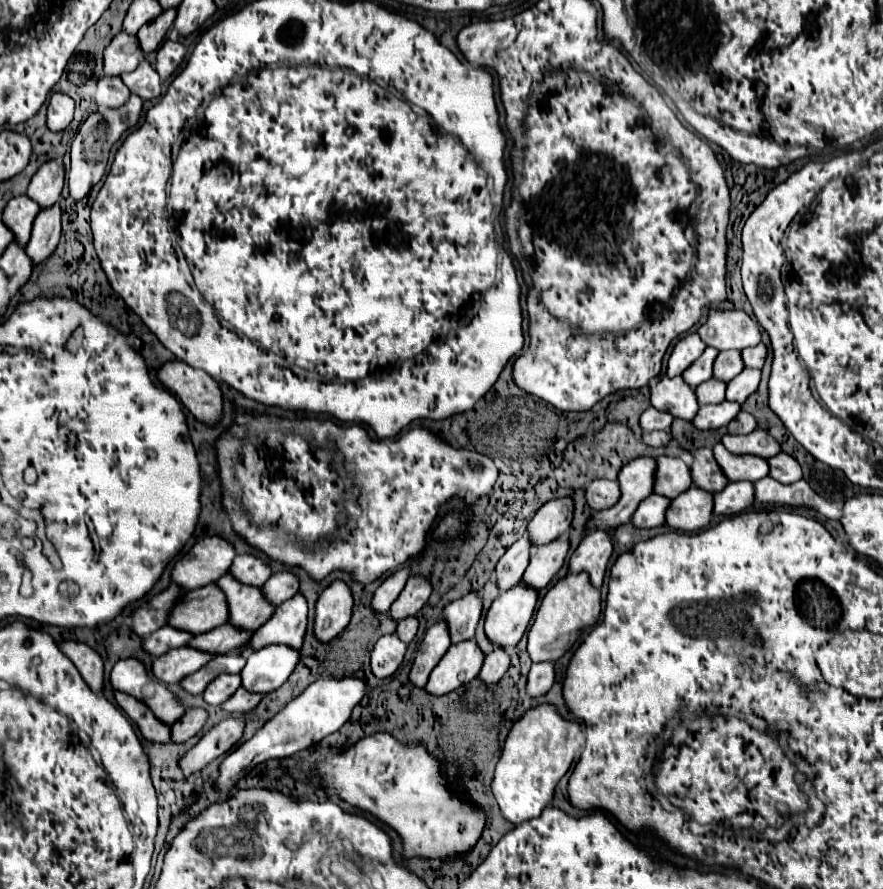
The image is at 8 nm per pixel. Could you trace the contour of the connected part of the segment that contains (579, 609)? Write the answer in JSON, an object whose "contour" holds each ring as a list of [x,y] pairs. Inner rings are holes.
{"contour":[[[566,575],[542,599],[534,625],[528,631],[528,655],[532,663],[558,661],[582,635],[590,631],[600,617],[600,591],[588,583],[588,577]]]}

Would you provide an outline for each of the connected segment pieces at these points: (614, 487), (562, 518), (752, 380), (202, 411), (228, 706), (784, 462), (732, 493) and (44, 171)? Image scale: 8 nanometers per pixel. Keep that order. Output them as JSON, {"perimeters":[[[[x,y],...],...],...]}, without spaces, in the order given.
{"perimeters":[[[[594,479],[586,485],[586,503],[590,509],[608,509],[620,497],[620,489],[616,481]]],[[[568,497],[544,503],[528,523],[526,533],[530,543],[538,547],[562,537],[570,529],[572,513],[574,513],[574,503]]],[[[744,369],[738,377],[726,383],[726,401],[744,403],[748,395],[752,395],[758,389],[760,383],[760,371],[758,369]]],[[[180,359],[168,361],[158,369],[158,381],[204,423],[216,423],[222,415],[222,391],[204,371],[192,369]]],[[[238,689],[226,703],[222,703],[220,707],[224,709],[224,711],[228,711],[228,713],[232,713],[232,715],[242,715],[242,713],[246,713],[246,711],[250,711],[250,709],[254,709],[258,703],[260,703],[260,699],[262,699],[264,695],[258,695],[258,693],[250,693],[250,691],[246,691],[246,689]]],[[[778,453],[776,457],[768,459],[770,465],[770,477],[780,483],[794,483],[802,479],[802,469],[796,459],[792,459],[788,453]]],[[[750,481],[728,483],[722,491],[714,493],[714,515],[736,515],[750,507],[754,501],[754,487]]],[[[48,161],[32,177],[26,195],[34,203],[38,203],[40,209],[48,209],[60,199],[62,187],[64,187],[64,167],[58,161]]]]}

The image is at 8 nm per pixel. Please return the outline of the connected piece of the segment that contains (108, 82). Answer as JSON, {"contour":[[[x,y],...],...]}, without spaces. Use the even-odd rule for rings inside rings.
{"contour":[[[102,77],[98,81],[98,89],[94,101],[98,109],[116,109],[122,107],[130,97],[130,91],[122,83],[120,77]]]}

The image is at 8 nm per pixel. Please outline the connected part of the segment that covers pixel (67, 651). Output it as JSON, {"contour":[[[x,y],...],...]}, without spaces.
{"contour":[[[60,641],[58,647],[76,665],[82,679],[90,685],[90,689],[96,693],[102,693],[102,683],[104,683],[102,657],[86,643],[80,643],[80,641]]]}

